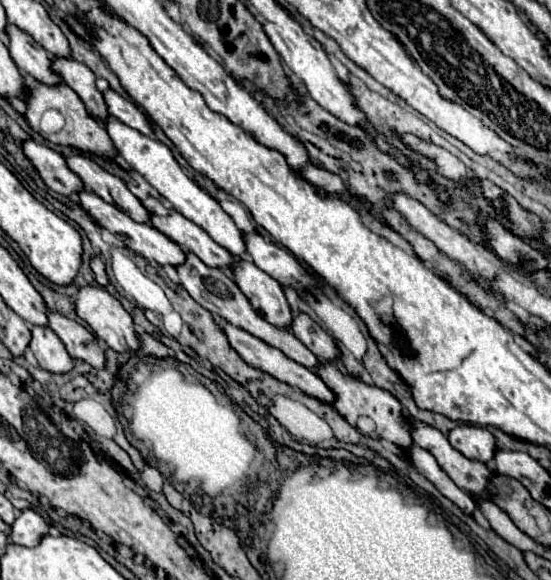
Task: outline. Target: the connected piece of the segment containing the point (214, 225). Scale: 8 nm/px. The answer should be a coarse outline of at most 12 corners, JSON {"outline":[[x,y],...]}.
{"outline":[[114,116],[100,120],[116,152],[176,212],[230,254],[242,232],[184,174],[166,144]]}

